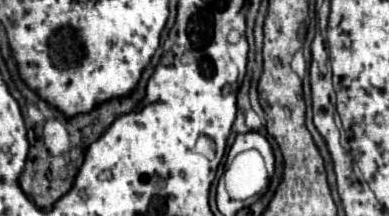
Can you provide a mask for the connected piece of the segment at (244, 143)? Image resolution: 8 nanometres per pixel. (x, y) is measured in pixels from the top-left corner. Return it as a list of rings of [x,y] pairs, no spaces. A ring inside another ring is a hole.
[[[246,132],[246,134],[238,134],[230,152],[228,152],[228,158],[234,158],[234,154],[240,154],[242,150],[258,150],[262,154],[262,158],[266,158],[266,162],[274,162],[274,154],[272,154],[272,148],[270,148],[270,142],[258,134],[258,132]]]

